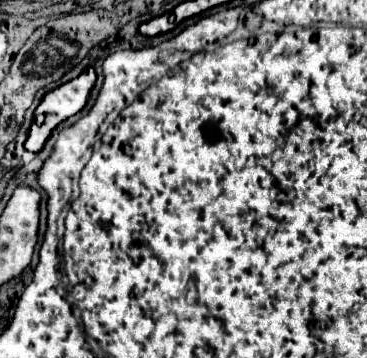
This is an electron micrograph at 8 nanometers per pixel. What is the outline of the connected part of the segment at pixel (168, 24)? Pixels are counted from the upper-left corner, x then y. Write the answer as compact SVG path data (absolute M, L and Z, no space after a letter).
M159 16L159 18L153 18L153 20L149 20L149 22L145 22L145 24L141 24L139 26L139 32L143 34L143 36L159 36L159 34L165 34L165 32L171 32L173 28L177 28L179 26L179 20L173 16Z

